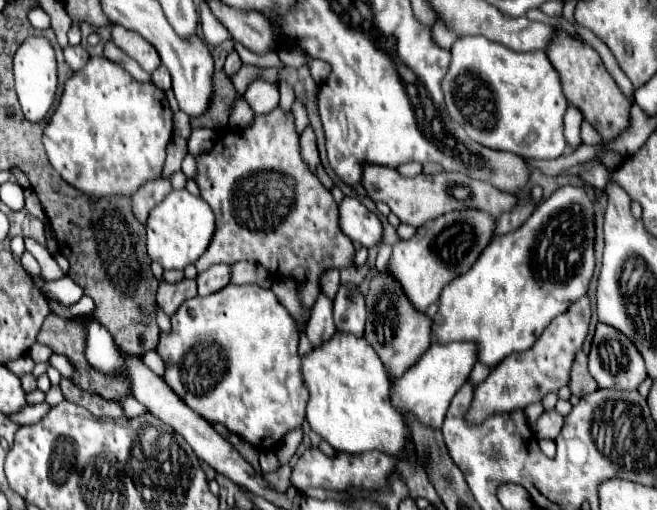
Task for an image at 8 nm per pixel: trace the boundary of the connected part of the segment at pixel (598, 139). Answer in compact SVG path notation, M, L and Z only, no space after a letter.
M582 122L582 140L584 144L602 144L602 136L598 134L598 130L594 130L594 126L590 126L590 122Z

